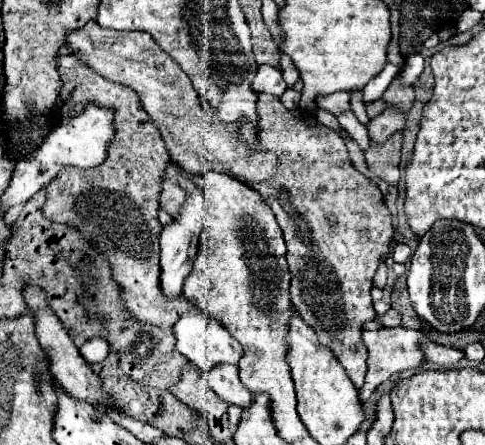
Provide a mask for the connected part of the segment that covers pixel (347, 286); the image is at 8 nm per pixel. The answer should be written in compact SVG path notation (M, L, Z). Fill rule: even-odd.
M88 21L78 29L66 31L64 45L76 59L86 63L104 79L126 85L138 93L150 121L160 129L162 141L166 143L172 161L180 163L190 173L228 173L230 177L246 183L262 195L262 199L274 211L280 229L284 231L284 241L288 249L286 259L292 275L292 305L298 309L302 319L306 319L306 323L314 327L314 331L318 333L318 341L332 349L354 385L362 387L366 375L366 349L362 347L358 335L362 331L362 325L366 321L372 321L376 315L370 299L372 279L378 269L380 257L390 251L394 229L390 211L384 205L384 197L378 185L354 169L352 161L348 159L346 145L338 137L338 133L316 123L312 113L304 109L290 111L280 103L278 97L258 93L258 149L252 149L246 141L240 139L240 129L236 129L240 127L238 123L222 123L214 109L206 109L202 105L188 75L156 45L156 41L148 33L106 31L96 21ZM328 217L336 217L336 223L332 225Z

